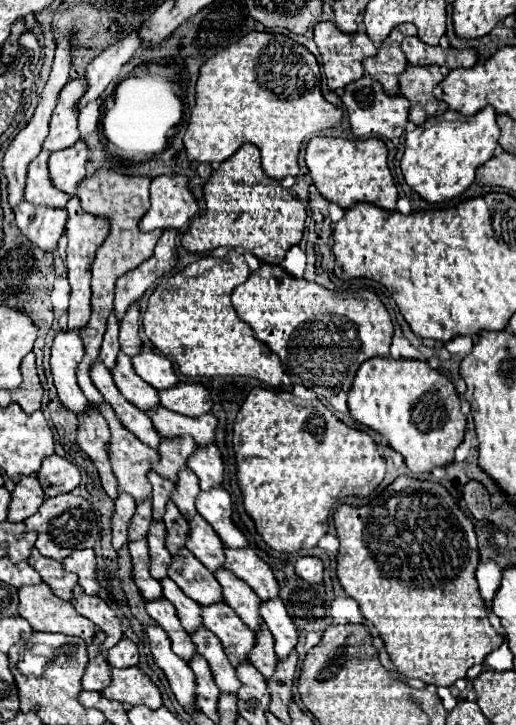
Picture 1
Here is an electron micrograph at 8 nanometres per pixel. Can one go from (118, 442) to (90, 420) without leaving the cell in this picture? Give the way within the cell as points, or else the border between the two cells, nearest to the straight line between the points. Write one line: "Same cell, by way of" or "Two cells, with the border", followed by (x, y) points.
Two cells, with the border (99, 406), (99, 411), (109, 426), (110, 437), (106, 444), (106, 454), (109, 454), (110, 466), (113, 470), (114, 478), (117, 478), (120, 492)

